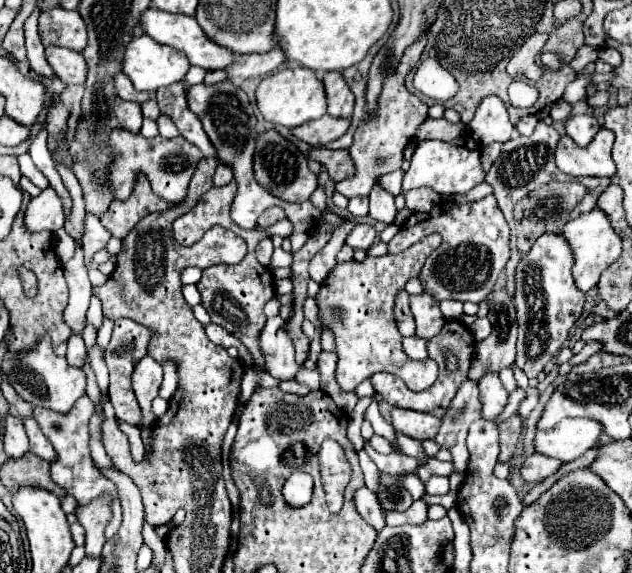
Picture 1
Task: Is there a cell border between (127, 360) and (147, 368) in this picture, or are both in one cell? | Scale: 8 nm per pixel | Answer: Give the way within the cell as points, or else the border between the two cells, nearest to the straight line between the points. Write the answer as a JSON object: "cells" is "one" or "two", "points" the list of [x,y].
{"cells":"two","points":[[140,427],[142,426],[143,415],[132,387],[132,375],[135,371],[135,366],[148,355]]}

